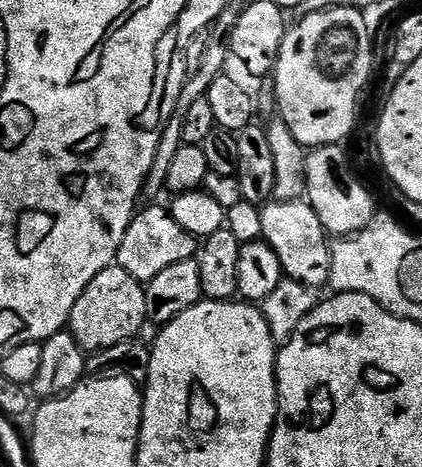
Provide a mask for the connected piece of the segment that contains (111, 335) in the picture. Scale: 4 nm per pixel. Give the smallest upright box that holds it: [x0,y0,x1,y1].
[68,264,147,352]

